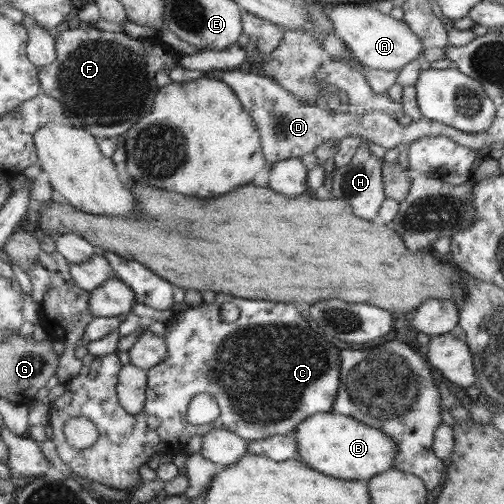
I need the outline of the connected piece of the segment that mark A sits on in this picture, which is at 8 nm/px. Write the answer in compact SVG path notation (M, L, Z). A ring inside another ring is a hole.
M325 6L323 13L332 23L335 38L367 69L399 72L407 63L422 56L424 46L420 38L413 35L402 20L393 20L387 14L358 6Z

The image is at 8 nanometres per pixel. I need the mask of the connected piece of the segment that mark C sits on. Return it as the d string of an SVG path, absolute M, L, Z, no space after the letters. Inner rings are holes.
M218 292L214 295L215 297L213 298L213 302L209 302L209 304L200 303L197 307L188 306L184 311L173 313L167 322L165 322L166 330L163 336L168 344L169 356L167 356L161 364L157 364L157 366L153 366L153 368L148 369L147 398L145 408L141 412L138 412L137 414L127 412L127 410L123 408L123 405L118 402L119 397L117 397L117 383L118 374L122 366L119 364L118 358L109 354L101 357L96 356L93 362L82 368L82 372L80 372L77 377L65 382L65 392L57 400L49 404L49 425L53 428L54 438L52 440L57 443L59 456L63 458L65 463L69 464L74 475L101 483L111 489L131 491L132 489L139 488L139 486L144 484L139 470L141 470L141 466L145 466L145 464L147 465L149 460L153 460L153 455L155 455L156 452L161 452L161 450L181 450L183 452L187 439L191 438L191 436L195 436L195 434L203 436L203 434L209 432L211 429L221 427L241 437L244 441L261 440L275 435L289 435L295 429L295 426L297 426L301 420L307 418L307 416L311 416L311 414L315 414L317 412L330 412L331 404L333 404L335 394L337 394L337 388L339 388L339 364L341 364L341 359L339 359L339 344L335 341L331 341L325 336L319 336L317 332L313 332L313 330L307 326L307 322L305 322L299 314L297 314L297 310L295 310L295 306L293 306L293 304L283 304L281 302L269 300L245 299L244 297L236 297L225 292ZM222 302L231 302L239 308L239 316L235 321L223 322L219 319L219 308ZM197 393L209 394L219 407L219 414L217 418L208 425L193 426L193 424L189 424L189 422L187 422L186 410L188 407L188 401ZM77 416L85 416L85 418L89 418L89 420L91 420L91 422L95 422L95 424L97 424L97 428L99 428L99 439L97 439L97 442L95 442L91 448L77 450L75 446L71 446L69 444L66 438L66 434L64 433L66 421L70 418L77 418Z

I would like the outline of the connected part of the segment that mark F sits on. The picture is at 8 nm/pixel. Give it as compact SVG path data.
M84 24L74 30L65 30L56 36L58 58L54 64L41 66L40 82L47 96L53 96L65 107L67 123L74 128L91 132L96 138L118 137L136 126L143 116L151 114L160 86L157 76L170 74L180 66L181 56L155 33L152 37L131 38L125 32L101 32L93 25Z

